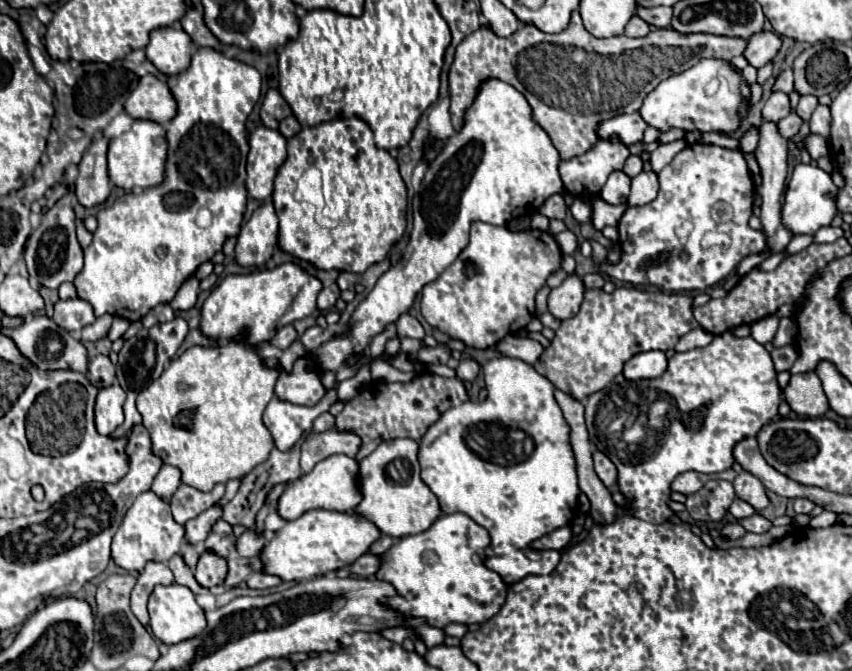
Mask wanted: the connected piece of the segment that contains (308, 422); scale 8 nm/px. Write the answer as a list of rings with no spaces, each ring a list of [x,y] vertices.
[[[329,389],[325,397],[313,407],[299,407],[293,403],[283,403],[273,397],[265,409],[263,423],[269,429],[275,447],[279,451],[291,449],[299,441],[299,437],[311,429],[313,421],[321,413],[325,413],[335,401],[337,401],[337,389]]]

